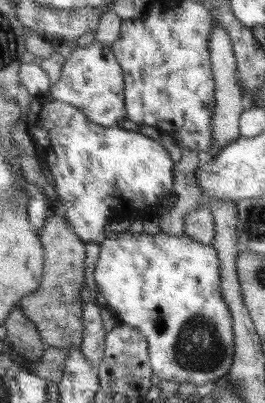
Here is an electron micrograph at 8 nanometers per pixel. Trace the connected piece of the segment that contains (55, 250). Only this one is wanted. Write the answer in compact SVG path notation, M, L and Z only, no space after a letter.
M51 215L39 230L39 242L43 251L43 275L38 289L19 302L20 309L37 328L46 346L81 348L83 318L81 289L85 283L85 244L68 228L64 217Z

